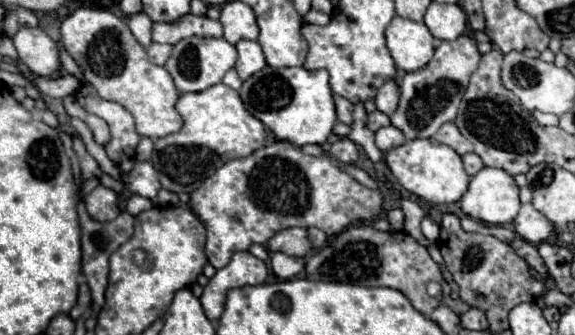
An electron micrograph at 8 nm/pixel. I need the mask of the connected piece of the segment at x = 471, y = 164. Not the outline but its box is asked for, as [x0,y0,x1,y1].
[463,153,485,175]

